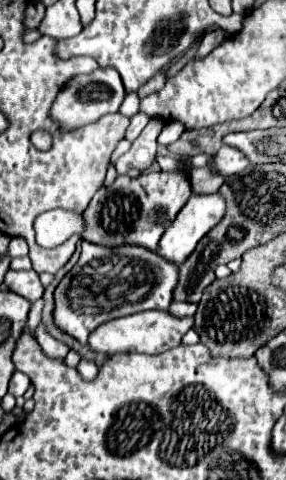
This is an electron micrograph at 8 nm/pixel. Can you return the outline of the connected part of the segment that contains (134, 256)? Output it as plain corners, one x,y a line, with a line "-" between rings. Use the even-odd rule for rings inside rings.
82,241
78,263
54,289
54,323
80,345
86,345
90,333
106,321
148,309
168,309
172,303
176,277
176,265
168,265
168,261
164,261
154,251
132,245
122,245
120,249
104,249
100,245

